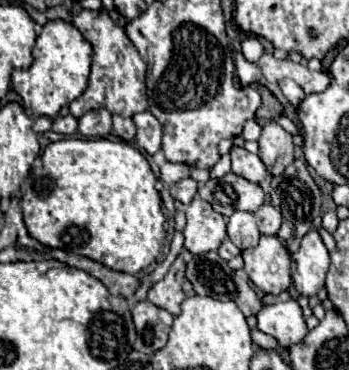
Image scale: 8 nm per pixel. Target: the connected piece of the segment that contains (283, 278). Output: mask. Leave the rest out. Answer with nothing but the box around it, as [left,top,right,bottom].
[242,236,292,296]

